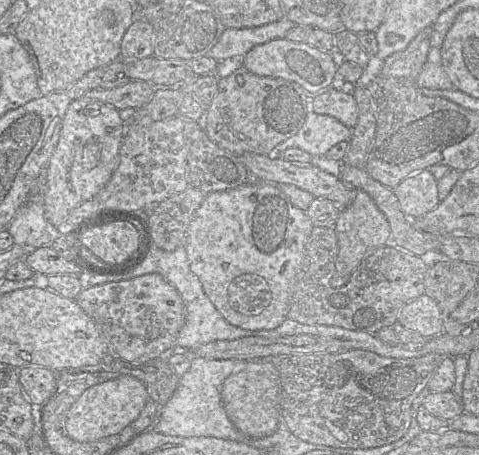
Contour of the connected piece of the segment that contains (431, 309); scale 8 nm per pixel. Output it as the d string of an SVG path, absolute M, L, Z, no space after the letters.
M424 293L406 303L397 315L397 322L426 338L442 334L443 324L436 301Z

